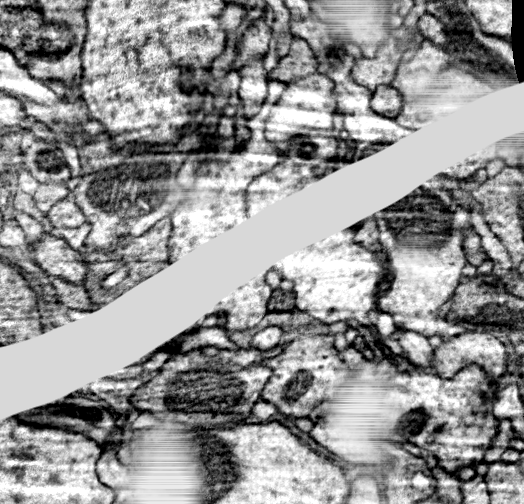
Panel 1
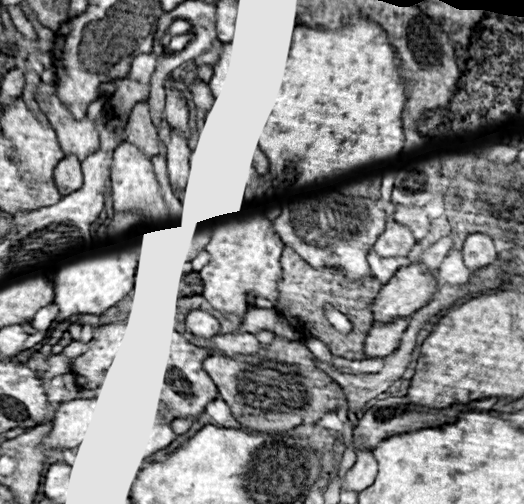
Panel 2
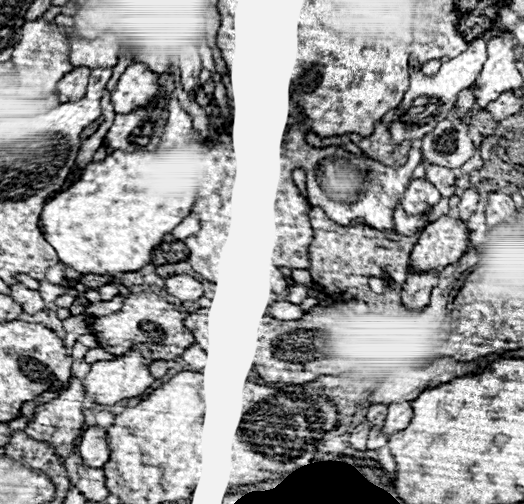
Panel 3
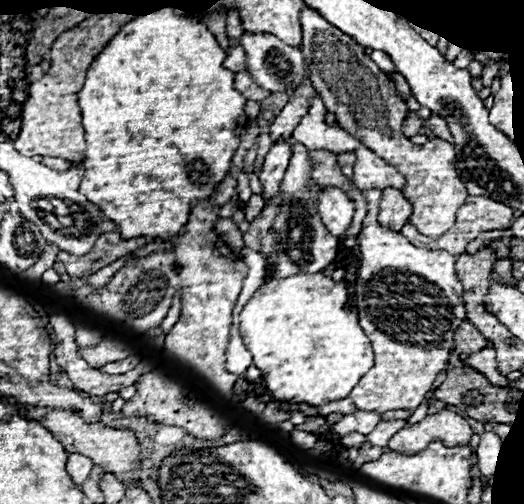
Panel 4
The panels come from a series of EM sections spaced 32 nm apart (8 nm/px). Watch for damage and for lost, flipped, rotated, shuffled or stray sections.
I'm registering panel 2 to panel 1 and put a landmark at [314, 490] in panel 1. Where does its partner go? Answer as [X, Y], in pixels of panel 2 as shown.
[171, 495]

